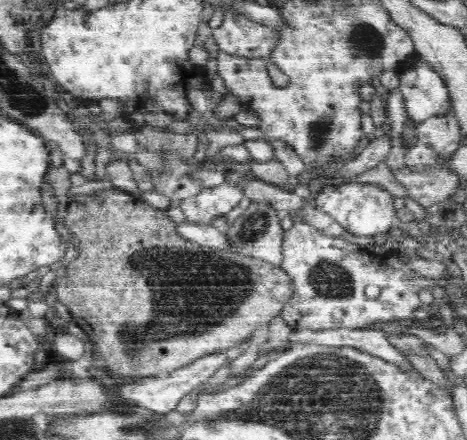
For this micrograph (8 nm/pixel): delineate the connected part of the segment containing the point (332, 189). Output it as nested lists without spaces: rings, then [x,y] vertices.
[[[342,183],[338,186],[322,187],[314,199],[313,207],[326,212],[352,234],[373,236],[388,232],[392,228],[392,219],[396,218],[394,196],[382,187],[371,183]]]

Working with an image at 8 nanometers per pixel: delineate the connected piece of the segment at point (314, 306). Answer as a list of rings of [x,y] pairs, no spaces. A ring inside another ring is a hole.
[[[296,209],[289,210],[293,225],[290,229],[284,230],[282,238],[283,260],[279,266],[292,277],[295,283],[295,294],[291,300],[284,305],[280,317],[294,332],[320,330],[331,332],[340,328],[370,328],[372,325],[386,325],[390,323],[390,329],[402,329],[398,326],[398,320],[410,318],[410,314],[420,307],[418,292],[422,288],[433,288],[434,280],[425,278],[414,269],[410,268],[399,257],[398,252],[386,247],[386,244],[378,246],[371,245],[368,248],[352,244],[342,238],[326,236],[322,231],[308,225],[304,219],[296,215]],[[376,284],[380,287],[380,294],[377,298],[369,299],[366,296],[367,286]]]

